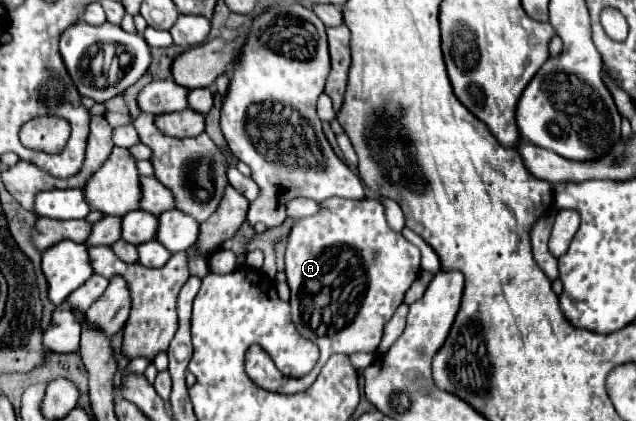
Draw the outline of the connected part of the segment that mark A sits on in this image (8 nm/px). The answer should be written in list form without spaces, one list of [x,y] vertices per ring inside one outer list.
[[[329,198],[323,204],[323,210],[315,216],[301,218],[289,232],[287,252],[285,252],[285,272],[287,284],[291,288],[291,318],[297,332],[309,340],[313,340],[319,350],[321,358],[319,364],[303,378],[289,378],[283,376],[269,354],[261,346],[251,346],[245,354],[245,372],[247,376],[259,386],[269,392],[279,394],[297,394],[307,390],[319,376],[323,364],[329,360],[331,354],[355,354],[355,352],[373,352],[381,338],[383,328],[391,320],[397,306],[403,302],[407,288],[419,276],[419,248],[409,244],[399,232],[393,232],[385,220],[385,206],[379,198],[365,198],[365,200],[343,200],[343,198]]]

